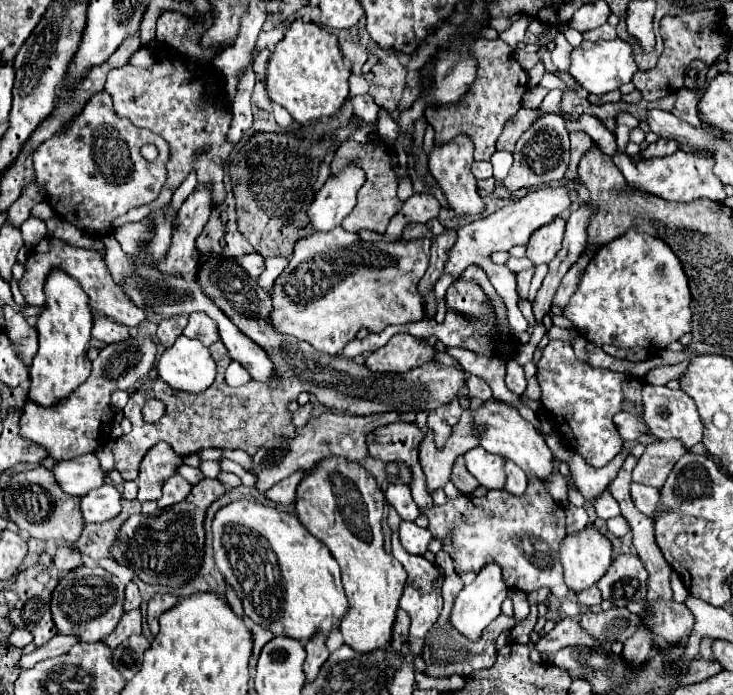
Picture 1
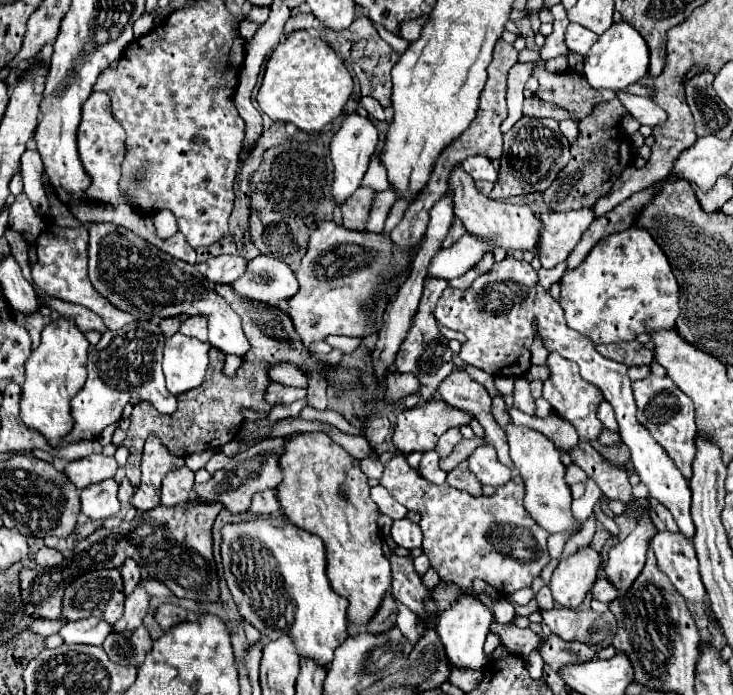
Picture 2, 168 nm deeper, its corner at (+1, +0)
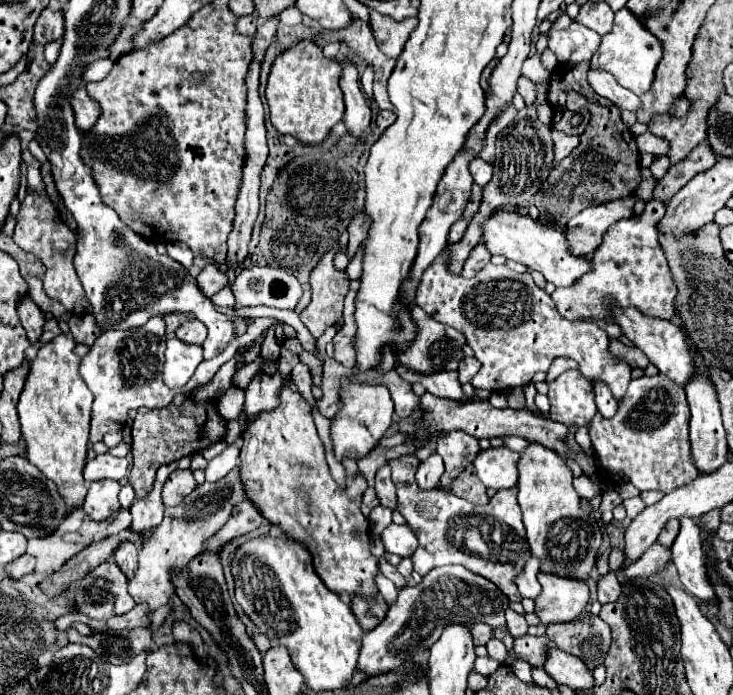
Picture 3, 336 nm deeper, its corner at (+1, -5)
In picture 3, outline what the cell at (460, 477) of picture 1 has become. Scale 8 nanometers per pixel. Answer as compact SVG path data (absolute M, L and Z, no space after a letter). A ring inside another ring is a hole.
M469 466L455 482L453 482L453 494L463 498L463 500L469 500L473 504L485 504L489 502L489 496L487 496L487 488L479 482L473 466Z

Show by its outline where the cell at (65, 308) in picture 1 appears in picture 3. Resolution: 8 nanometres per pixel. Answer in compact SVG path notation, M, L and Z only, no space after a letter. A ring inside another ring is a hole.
M23 298L19 304L19 318L32 345L37 346L37 358L33 360L23 392L17 402L21 434L27 444L27 460L41 470L49 480L57 484L65 502L69 502L69 514L83 504L87 494L87 484L83 480L83 468L87 462L87 442L91 421L93 394L87 390L85 382L77 374L79 356L73 352L75 340L59 334L53 342L41 344L44 312L31 298Z

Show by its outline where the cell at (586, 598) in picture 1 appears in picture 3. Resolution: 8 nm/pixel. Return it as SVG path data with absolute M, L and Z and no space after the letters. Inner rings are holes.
M607 572L605 576L599 576L597 580L597 600L601 604L607 604L607 602L617 602L617 598L621 596L621 582L617 580L617 574L613 572Z

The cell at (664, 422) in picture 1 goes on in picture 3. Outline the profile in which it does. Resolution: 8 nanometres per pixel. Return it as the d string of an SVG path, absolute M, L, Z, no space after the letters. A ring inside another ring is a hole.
M665 374L641 376L637 380L631 380L625 398L621 398L619 402L617 414L613 418L601 418L601 414L597 412L587 430L599 464L617 484L631 482L639 490L673 492L675 488L685 486L699 476L697 466L693 466L693 458L689 458L689 404L685 398L685 390L671 378L665 378Z

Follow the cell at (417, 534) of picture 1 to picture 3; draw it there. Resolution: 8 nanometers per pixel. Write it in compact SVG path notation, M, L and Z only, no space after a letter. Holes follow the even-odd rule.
M391 524L387 526L383 532L381 532L381 542L383 542L383 548L391 554L397 554L397 556L411 556L413 550L417 548L417 536L413 534L413 530L403 524L403 526L397 526L397 524Z

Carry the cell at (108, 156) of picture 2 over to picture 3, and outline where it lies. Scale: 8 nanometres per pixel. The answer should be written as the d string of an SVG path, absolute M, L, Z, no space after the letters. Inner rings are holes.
M81 86L81 90L77 90L77 94L73 94L73 114L75 114L75 122L77 122L77 128L83 132L83 130L89 130L99 114L101 114L101 108L99 104L87 96L85 92L85 86Z

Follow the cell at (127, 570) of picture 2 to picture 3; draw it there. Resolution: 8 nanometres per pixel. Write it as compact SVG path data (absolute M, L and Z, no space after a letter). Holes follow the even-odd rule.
M121 542L115 550L115 562L121 566L121 570L127 574L127 578L133 578L137 570L137 544L133 542Z

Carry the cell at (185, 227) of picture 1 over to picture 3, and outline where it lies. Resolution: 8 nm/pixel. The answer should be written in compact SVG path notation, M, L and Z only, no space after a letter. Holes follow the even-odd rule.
M175 242L175 244L167 244L167 254L177 260L179 264L183 264L185 268L189 268L193 264L193 252L189 250L189 246Z

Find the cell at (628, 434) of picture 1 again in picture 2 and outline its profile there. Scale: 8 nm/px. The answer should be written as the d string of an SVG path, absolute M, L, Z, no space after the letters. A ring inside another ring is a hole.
M603 401L603 403L599 405L597 417L599 417L599 421L605 425L605 429L609 429L609 431L613 431L613 433L619 431L619 429L617 429L617 419L615 419L615 413L613 413L613 407L611 407L607 401Z

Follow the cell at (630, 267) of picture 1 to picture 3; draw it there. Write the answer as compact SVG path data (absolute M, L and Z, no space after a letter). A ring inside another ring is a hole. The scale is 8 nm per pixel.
M651 200L645 204L641 216L625 218L609 226L603 244L595 250L591 258L593 260L591 272L579 278L573 286L557 288L551 294L557 310L565 318L575 322L587 316L613 322L609 316L613 308L635 306L647 316L671 320L675 314L673 300L677 296L677 286L673 282L671 270L667 266L667 258L657 238L657 220L661 220L663 214L665 214L665 204Z

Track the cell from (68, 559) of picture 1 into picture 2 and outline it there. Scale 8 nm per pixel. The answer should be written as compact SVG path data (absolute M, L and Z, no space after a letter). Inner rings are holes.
M43 547L43 549L37 551L35 561L37 561L39 567L53 567L53 565L61 565L61 561L65 561L65 557L63 557L63 553L57 551L57 549Z

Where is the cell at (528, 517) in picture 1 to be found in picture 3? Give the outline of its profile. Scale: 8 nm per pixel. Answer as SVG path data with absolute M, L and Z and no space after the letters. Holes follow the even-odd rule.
M401 456L389 462L391 466L391 478L397 486L397 498L399 498L399 512L415 532L419 546L413 552L413 570L425 576L435 566L445 564L461 564L469 568L471 572L477 572L491 580L495 586L499 586L509 600L521 602L521 594L515 586L515 576L521 572L523 564L529 560L529 544L525 538L525 528L521 522L521 510L517 504L517 488L499 490L489 504L485 506L473 506L471 502L465 502L457 498L455 494L439 494L435 490L425 492L415 482L415 472L419 466L417 456ZM477 528L487 554L475 554L467 550L465 546L465 532Z

